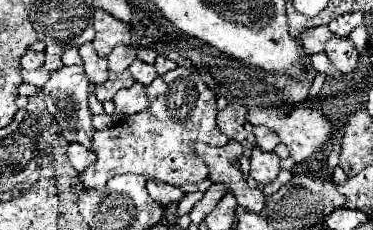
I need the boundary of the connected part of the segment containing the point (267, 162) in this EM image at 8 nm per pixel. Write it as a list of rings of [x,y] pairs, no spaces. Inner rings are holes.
[[[260,148],[252,150],[250,156],[250,176],[258,184],[270,184],[280,172],[280,158],[274,152],[264,152]]]

